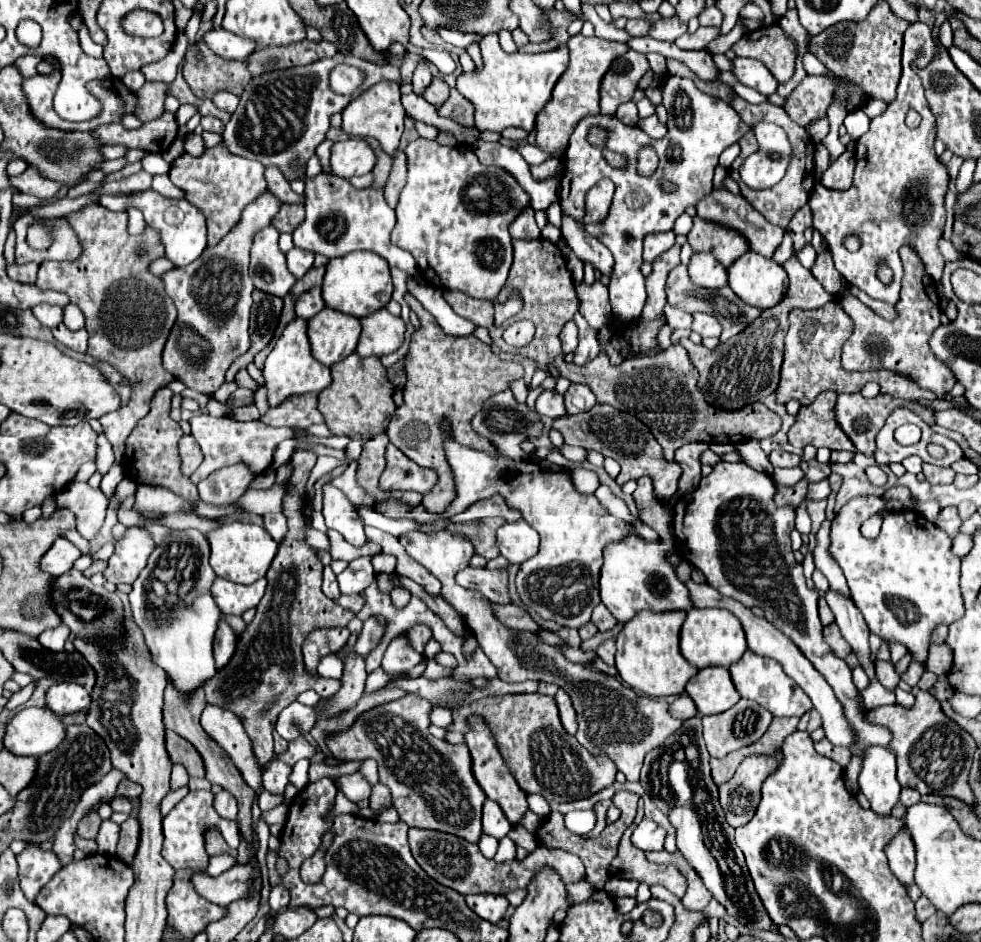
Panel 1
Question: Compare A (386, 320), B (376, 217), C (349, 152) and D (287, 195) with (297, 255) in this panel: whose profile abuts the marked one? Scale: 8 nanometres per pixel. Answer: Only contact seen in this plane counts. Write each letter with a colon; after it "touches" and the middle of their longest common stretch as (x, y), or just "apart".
A: apart
B: touches (304, 249)
C: apart
D: apart

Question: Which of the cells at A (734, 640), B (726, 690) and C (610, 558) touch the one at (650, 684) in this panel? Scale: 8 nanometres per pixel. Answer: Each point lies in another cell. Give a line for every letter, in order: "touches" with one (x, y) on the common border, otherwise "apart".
A: touches (679, 646)
B: touches (689, 680)
C: touches (654, 611)

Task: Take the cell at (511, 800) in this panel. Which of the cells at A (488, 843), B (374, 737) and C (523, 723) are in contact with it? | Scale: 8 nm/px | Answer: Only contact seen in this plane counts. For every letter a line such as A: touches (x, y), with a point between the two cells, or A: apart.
A: apart
B: touches (473, 773)
C: touches (497, 746)

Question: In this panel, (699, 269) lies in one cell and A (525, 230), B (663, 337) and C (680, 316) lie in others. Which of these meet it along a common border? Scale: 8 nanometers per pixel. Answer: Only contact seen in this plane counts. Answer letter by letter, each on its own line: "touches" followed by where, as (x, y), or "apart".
A: apart
B: apart
C: apart

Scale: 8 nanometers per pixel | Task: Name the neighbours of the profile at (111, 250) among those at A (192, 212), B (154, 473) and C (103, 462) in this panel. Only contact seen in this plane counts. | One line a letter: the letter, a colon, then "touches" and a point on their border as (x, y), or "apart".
A: touches (158, 237)
B: touches (139, 420)
C: touches (111, 446)

